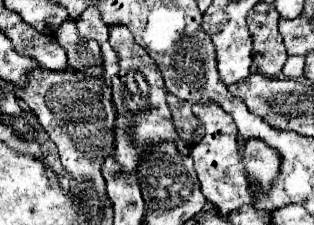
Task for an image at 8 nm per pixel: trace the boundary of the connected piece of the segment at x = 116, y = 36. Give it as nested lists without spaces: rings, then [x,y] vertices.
[[[112,26],[110,28],[110,44],[120,56],[120,72],[112,78],[112,102],[116,104],[116,154],[114,154],[114,158],[118,160],[118,164],[124,168],[126,174],[134,174],[142,152],[148,146],[158,144],[160,140],[176,142],[180,154],[188,154],[190,146],[180,140],[180,136],[178,136],[178,132],[176,132],[176,128],[172,124],[172,114],[170,114],[170,108],[166,104],[164,80],[160,76],[160,70],[158,70],[156,62],[148,56],[148,52],[140,44],[136,44],[134,36],[130,34],[130,30],[126,26]]]

